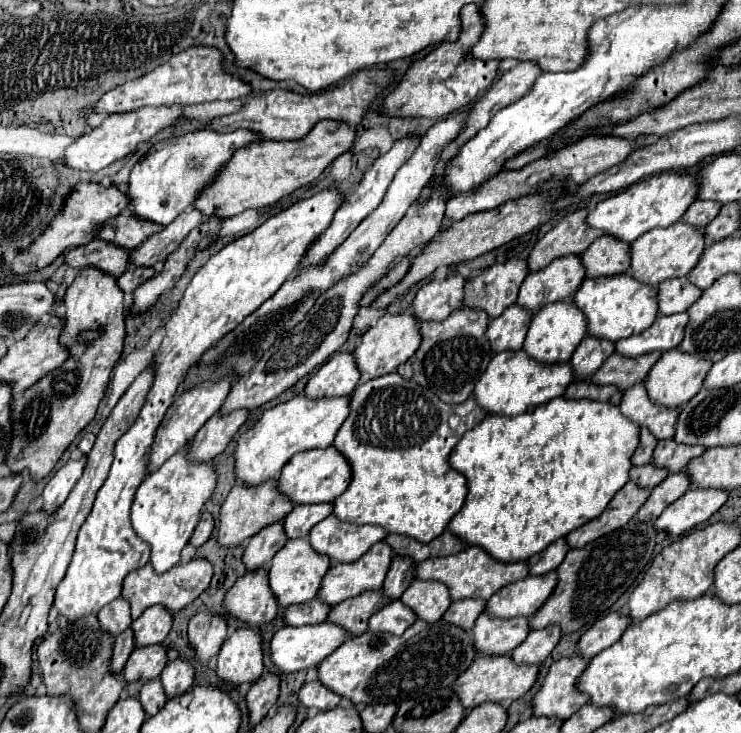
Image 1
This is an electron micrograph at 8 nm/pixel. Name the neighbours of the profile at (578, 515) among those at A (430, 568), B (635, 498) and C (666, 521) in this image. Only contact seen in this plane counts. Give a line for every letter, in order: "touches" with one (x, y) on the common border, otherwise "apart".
A: touches (496, 558)
B: touches (602, 512)
C: apart

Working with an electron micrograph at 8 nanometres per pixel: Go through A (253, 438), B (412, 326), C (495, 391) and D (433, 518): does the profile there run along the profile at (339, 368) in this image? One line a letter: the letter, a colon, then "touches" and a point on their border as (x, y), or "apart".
A: touches (325, 396)
B: touches (357, 365)
C: apart
D: touches (356, 386)

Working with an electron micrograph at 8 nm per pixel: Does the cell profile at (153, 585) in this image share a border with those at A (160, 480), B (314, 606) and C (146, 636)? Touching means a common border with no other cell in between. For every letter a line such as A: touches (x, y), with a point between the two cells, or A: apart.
A: touches (161, 573)
B: apart
C: touches (153, 605)

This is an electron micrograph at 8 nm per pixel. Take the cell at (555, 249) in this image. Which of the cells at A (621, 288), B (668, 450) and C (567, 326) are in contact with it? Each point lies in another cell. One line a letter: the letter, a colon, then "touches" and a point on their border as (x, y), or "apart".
A: apart
B: apart
C: apart

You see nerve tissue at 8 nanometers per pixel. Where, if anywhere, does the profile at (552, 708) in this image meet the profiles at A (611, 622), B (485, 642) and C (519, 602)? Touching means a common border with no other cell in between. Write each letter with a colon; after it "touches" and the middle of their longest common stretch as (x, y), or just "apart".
A: touches (582, 655)
B: apart
C: apart

